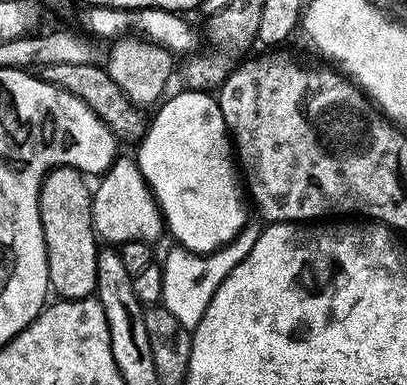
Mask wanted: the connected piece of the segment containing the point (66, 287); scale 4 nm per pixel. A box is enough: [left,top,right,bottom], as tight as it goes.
[39,169,101,301]

